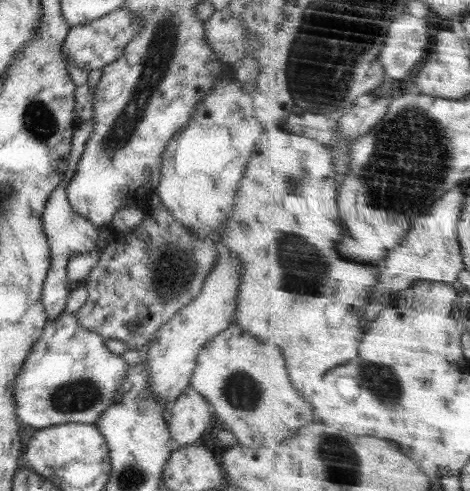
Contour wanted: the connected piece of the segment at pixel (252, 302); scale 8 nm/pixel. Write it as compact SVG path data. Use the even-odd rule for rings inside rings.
M270 128L264 130L255 144L254 152L247 162L241 181L236 189L236 204L233 206L233 213L224 222L222 228L219 228L221 238L221 248L227 249L231 255L240 260L242 265L242 276L240 288L236 303L236 325L242 330L249 332L264 344L280 344L283 347L284 354L288 354L288 368L292 370L291 379L300 393L306 394L308 390L319 388L318 382L322 382L326 374L336 368L344 365L360 354L360 344L363 344L363 338L366 337L369 327L364 327L363 312L370 307L371 294L376 293L376 286L380 284L380 277L384 272L377 265L364 265L354 263L354 260L346 259L340 252L340 242L345 237L345 228L343 215L340 214L339 207L339 185L338 172L335 169L335 158L332 150L319 140L308 138L307 136L287 131L284 128Z

